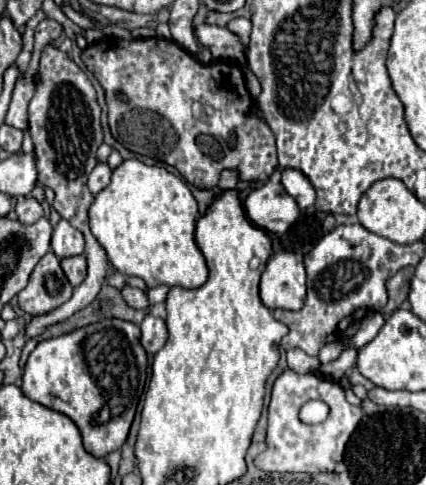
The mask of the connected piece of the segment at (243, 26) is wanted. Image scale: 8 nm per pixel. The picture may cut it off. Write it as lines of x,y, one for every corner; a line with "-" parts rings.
236,17
236,18
233,18
233,19
227,24
227,28
228,28
229,30
231,30
233,33
235,33
235,34
240,38
240,40
242,41
242,43
247,46
247,50
246,50
246,55
247,55
247,52
248,52
248,45
249,45
249,41
250,41
250,33
251,33
251,29
252,29
251,21
250,21
249,19
246,19
246,18
243,18
243,17

